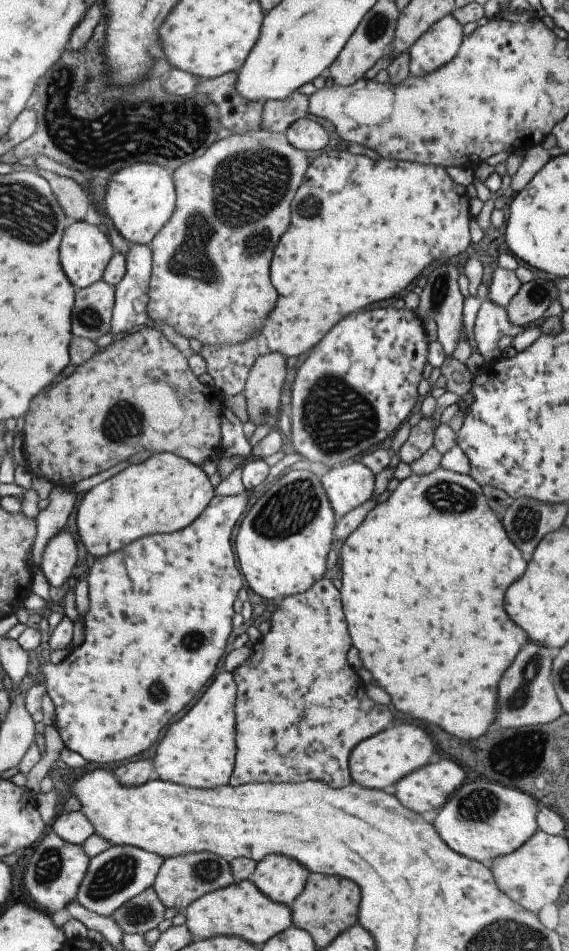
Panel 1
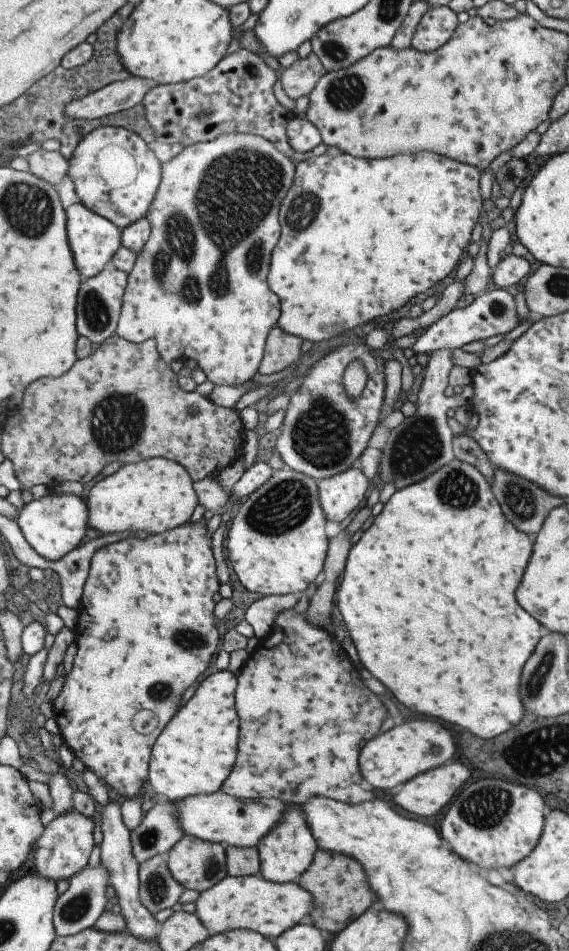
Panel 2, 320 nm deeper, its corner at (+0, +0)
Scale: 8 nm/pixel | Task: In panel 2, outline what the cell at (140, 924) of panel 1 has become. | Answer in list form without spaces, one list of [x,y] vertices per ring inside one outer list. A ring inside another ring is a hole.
[[[157,855],[138,864],[139,901],[153,916],[163,909],[171,908],[183,892],[183,888],[171,877],[165,855]]]

